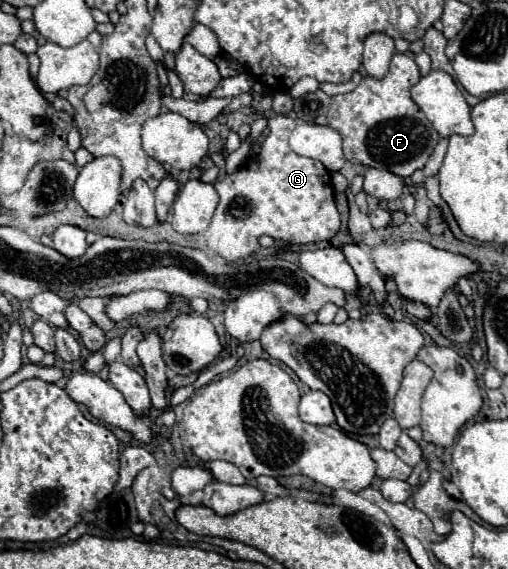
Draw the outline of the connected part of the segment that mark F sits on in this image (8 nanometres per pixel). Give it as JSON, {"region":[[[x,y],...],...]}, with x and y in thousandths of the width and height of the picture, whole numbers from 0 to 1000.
{"region":[[[778,93],[758,139],[719,135],[691,163],[656,170],[644,209],[648,209],[648,223],[667,230],[667,237],[675,241],[675,269],[679,269],[683,283],[691,283],[699,290],[758,297],[785,311],[809,311],[821,297],[837,293],[844,272],[852,269],[852,262],[864,248],[864,237],[852,227],[852,220],[841,213],[837,199],[817,185],[817,178],[805,167],[809,153],[825,139],[829,139],[829,132],[825,132],[825,118],[821,118],[817,104],[805,93]]]}

